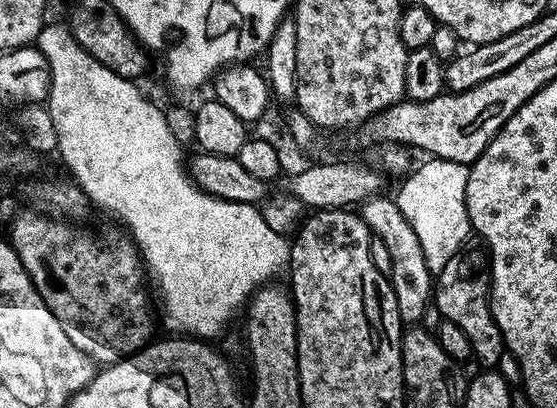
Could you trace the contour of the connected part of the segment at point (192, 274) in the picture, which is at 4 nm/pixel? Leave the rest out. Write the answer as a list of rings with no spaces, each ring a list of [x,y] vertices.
[[[54,21],[47,22],[46,26],[43,27],[42,32],[38,34],[38,38],[36,40],[37,49],[47,58],[48,69],[51,70],[51,77],[50,77],[50,94],[48,96],[48,110],[50,113],[50,120],[52,121],[52,125],[56,125],[56,137],[58,138],[58,149],[57,154],[59,156],[62,155],[62,159],[66,162],[66,167],[70,170],[69,178],[73,180],[73,182],[77,183],[78,188],[82,190],[86,194],[86,198],[90,200],[91,204],[95,208],[103,207],[106,211],[111,211],[112,214],[115,215],[116,218],[119,219],[120,222],[123,223],[124,226],[127,227],[130,232],[128,232],[129,238],[132,240],[135,247],[138,248],[138,253],[142,257],[142,262],[144,264],[145,270],[148,272],[149,278],[152,280],[153,286],[156,288],[158,286],[158,291],[162,294],[162,311],[163,315],[160,315],[160,323],[167,327],[167,332],[170,333],[181,333],[183,336],[186,337],[197,337],[199,340],[202,341],[214,341],[214,338],[217,337],[218,334],[221,333],[222,330],[226,327],[226,322],[229,321],[230,318],[234,315],[234,310],[237,309],[238,306],[241,308],[243,304],[249,300],[250,296],[254,294],[255,291],[258,290],[259,287],[269,284],[271,282],[270,279],[273,275],[278,275],[287,270],[290,266],[290,243],[288,242],[287,236],[278,235],[276,232],[273,232],[272,229],[268,227],[266,221],[264,221],[264,217],[262,216],[261,210],[255,204],[252,203],[237,203],[236,201],[224,201],[223,199],[218,199],[214,195],[210,195],[207,191],[201,191],[197,185],[194,184],[194,180],[190,178],[187,168],[184,166],[184,159],[182,163],[182,151],[183,148],[178,144],[176,141],[176,137],[172,137],[172,133],[168,130],[168,121],[166,120],[166,112],[160,106],[153,107],[152,104],[149,103],[148,100],[142,96],[142,91],[138,88],[139,84],[132,79],[125,79],[124,77],[120,77],[116,73],[112,73],[112,69],[108,69],[104,65],[100,65],[100,61],[96,61],[96,57],[92,57],[89,55],[84,48],[76,41],[76,37],[70,32],[69,26],[63,25],[62,27],[58,23],[54,23]]]

